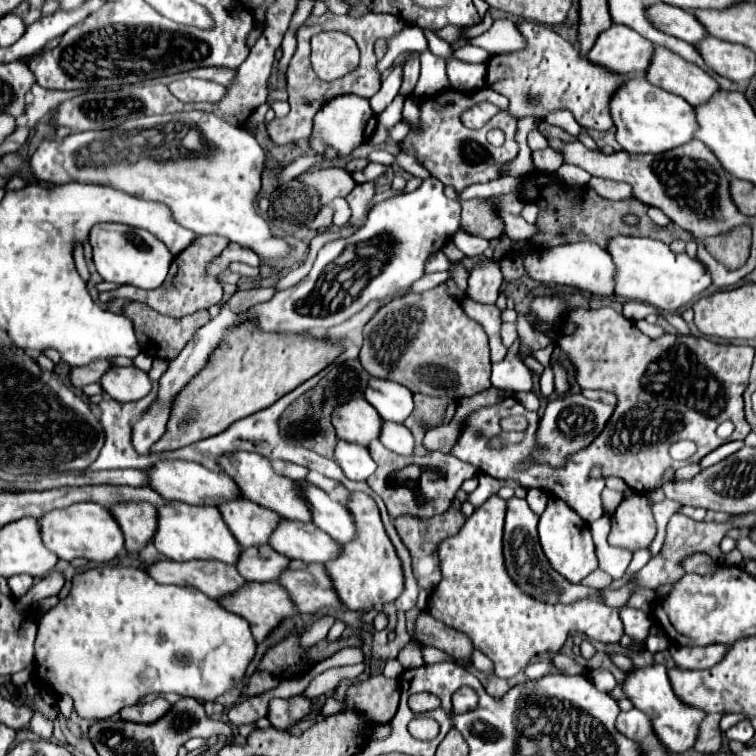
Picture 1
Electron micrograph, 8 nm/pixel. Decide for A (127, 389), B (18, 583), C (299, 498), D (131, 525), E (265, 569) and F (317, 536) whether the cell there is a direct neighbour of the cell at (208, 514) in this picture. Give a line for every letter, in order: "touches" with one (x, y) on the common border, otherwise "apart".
A: apart
B: apart
C: apart
D: touches (157, 525)
E: touches (240, 556)
F: apart

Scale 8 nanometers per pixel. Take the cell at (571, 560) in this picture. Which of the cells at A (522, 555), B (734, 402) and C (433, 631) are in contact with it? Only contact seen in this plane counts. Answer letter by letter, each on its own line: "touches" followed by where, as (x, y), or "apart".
A: touches (548, 560)
B: touches (569, 507)
C: apart

